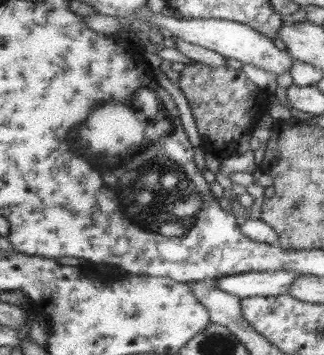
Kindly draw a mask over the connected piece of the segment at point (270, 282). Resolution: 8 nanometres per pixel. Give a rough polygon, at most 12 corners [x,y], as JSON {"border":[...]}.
{"border":[[292,271],[241,272],[213,282],[240,299],[287,294]]}

